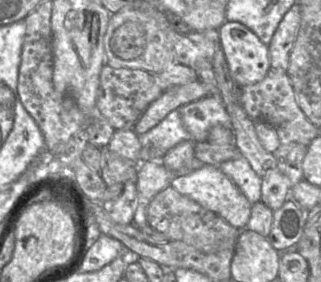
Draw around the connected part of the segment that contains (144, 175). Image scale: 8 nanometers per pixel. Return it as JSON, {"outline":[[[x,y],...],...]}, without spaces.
{"outline":[[[143,160],[138,165],[136,187],[137,206],[134,213],[133,224],[138,228],[148,225],[147,208],[149,203],[161,190],[170,185],[175,176],[167,170],[161,160]]]}

